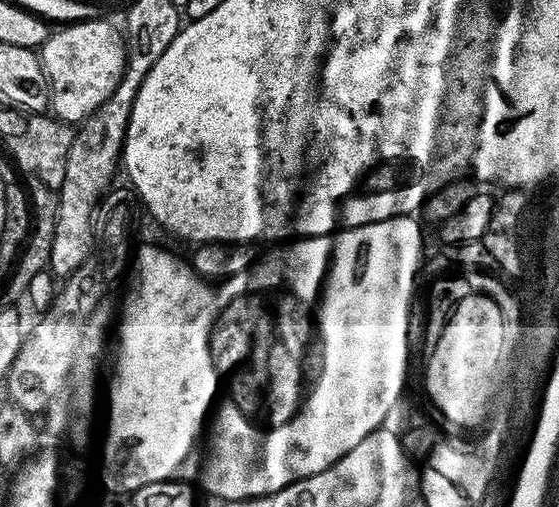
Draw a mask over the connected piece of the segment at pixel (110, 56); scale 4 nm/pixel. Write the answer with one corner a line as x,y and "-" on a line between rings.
105,17
62,25
40,48
42,71
46,74
48,107
53,118
64,123
83,123
114,91
126,65
124,35

